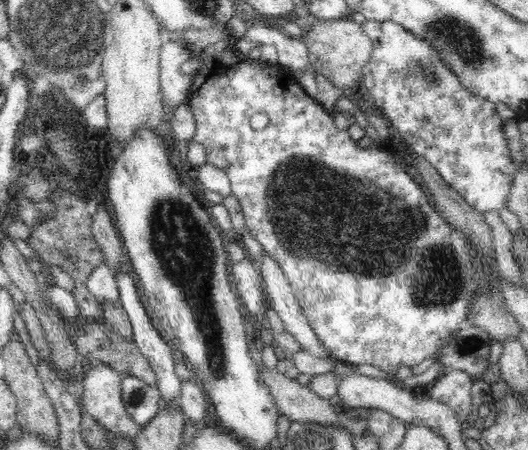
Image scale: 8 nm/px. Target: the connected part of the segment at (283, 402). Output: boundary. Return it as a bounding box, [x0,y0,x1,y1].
[258,367,340,423]

